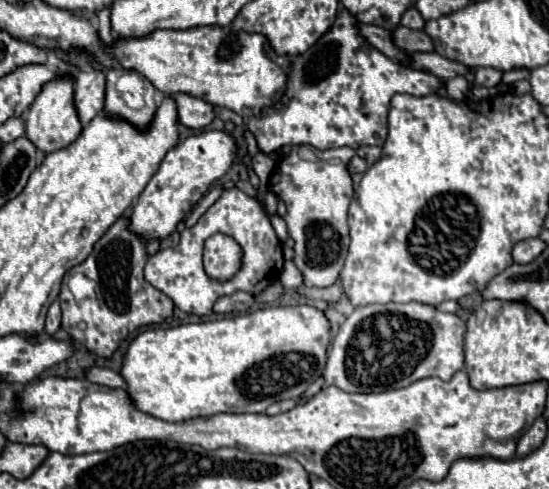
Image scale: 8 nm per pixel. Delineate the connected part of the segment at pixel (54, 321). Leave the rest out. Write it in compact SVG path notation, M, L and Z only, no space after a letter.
M54 301L46 315L46 333L54 335L58 329L60 329L60 303Z

